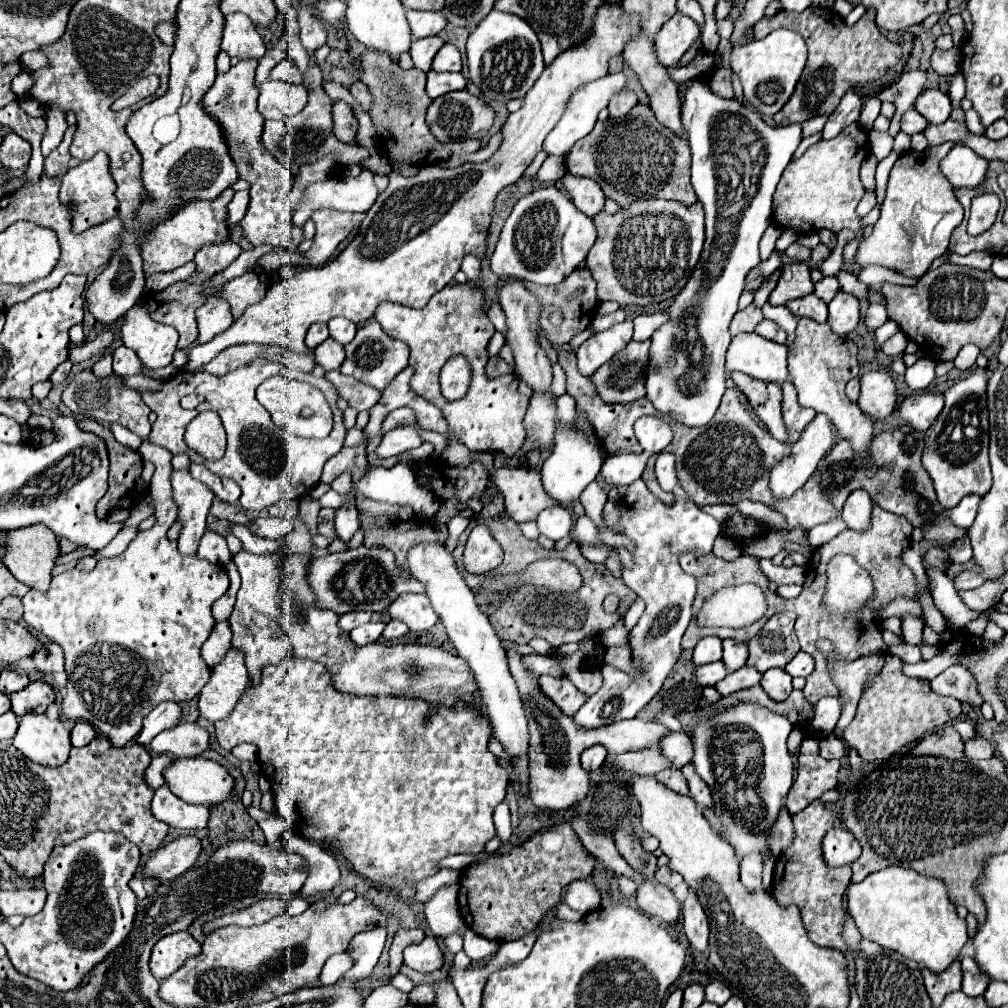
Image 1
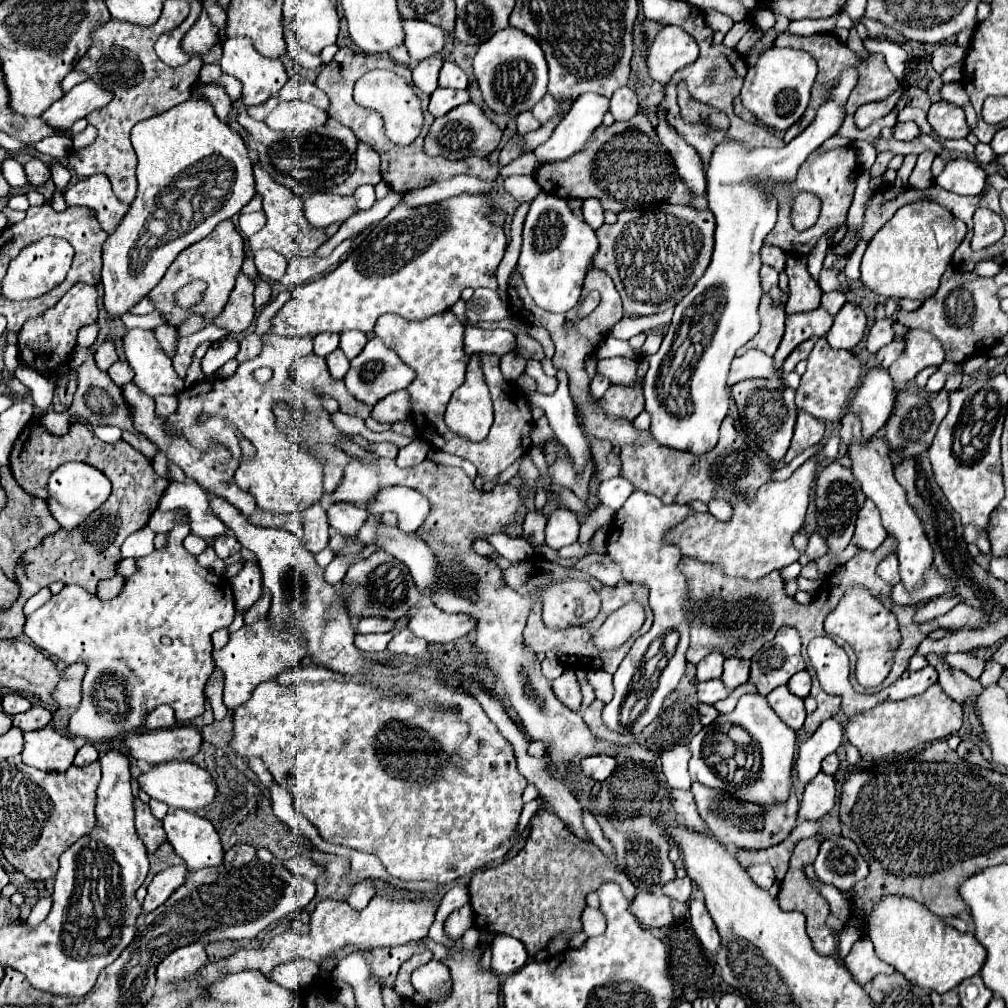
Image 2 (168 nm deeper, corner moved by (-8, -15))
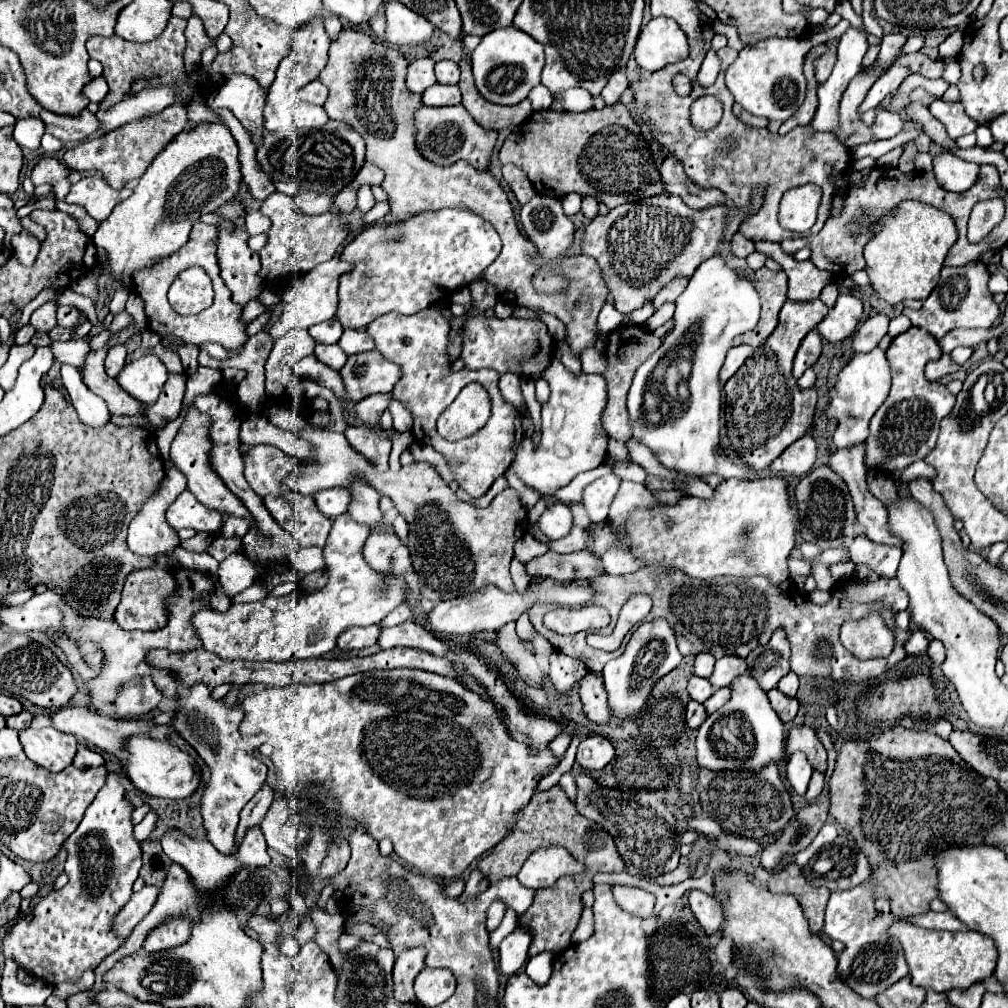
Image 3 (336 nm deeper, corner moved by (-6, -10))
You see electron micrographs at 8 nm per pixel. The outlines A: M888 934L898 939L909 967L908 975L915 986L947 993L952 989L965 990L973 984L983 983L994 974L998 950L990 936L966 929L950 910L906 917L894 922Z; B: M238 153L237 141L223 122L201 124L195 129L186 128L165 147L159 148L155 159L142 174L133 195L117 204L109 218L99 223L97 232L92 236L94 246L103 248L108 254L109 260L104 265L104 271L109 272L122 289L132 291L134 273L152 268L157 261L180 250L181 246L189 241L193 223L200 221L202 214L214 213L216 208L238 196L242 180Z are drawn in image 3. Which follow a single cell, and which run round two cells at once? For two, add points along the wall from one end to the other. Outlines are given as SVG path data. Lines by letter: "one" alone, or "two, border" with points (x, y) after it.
A: two, border (904, 920), (928, 929), (949, 931), (966, 929)
B: one

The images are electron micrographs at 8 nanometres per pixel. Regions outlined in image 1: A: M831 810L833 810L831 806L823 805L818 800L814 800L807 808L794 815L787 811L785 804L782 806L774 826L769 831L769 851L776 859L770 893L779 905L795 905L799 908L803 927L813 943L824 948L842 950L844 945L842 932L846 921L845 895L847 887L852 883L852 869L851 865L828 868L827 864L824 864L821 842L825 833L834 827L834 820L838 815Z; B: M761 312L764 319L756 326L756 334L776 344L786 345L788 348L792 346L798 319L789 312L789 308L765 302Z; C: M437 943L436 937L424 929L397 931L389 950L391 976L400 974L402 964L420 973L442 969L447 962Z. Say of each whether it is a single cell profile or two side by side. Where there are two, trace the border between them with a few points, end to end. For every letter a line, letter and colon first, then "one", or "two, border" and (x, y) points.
A: two, border (792, 815), (793, 835), (791, 842), (775, 858)
B: two, border (764, 319), (771, 319), (786, 332), (785, 344)
C: two, border (427, 932), (418, 943), (410, 944), (401, 953), (403, 963)

